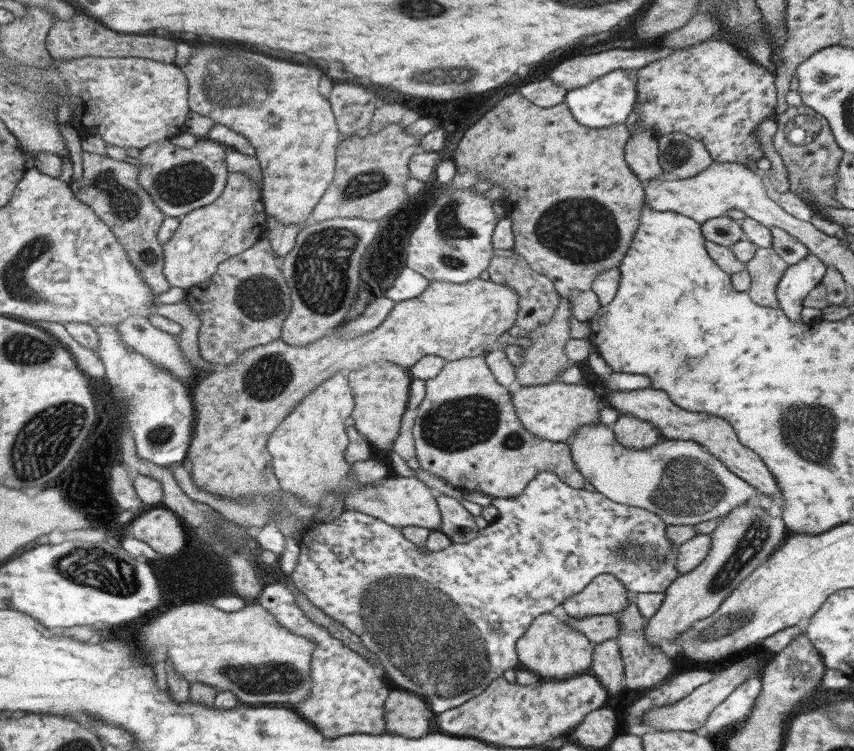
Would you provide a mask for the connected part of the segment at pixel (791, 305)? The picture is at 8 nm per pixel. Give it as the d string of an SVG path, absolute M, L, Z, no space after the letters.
M807 254L795 265L789 265L783 271L776 284L775 296L783 315L792 322L800 321L803 297L824 282L826 266L815 256Z

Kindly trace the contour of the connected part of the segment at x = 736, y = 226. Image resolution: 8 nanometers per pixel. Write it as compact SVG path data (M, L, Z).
M725 215L708 219L700 225L699 230L704 240L719 246L730 247L737 241L746 240L745 234L741 231L740 222L731 220Z

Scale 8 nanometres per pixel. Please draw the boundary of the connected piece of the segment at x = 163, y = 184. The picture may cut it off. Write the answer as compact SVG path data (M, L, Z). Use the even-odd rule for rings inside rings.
M197 139L194 147L183 149L167 140L156 142L147 148L139 149L139 186L145 188L154 198L166 217L182 218L193 210L211 205L221 195L227 176L226 162L221 166L223 148L211 139Z

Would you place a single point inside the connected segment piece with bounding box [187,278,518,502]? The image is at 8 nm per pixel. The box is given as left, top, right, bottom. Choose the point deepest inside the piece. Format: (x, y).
(237, 406)

